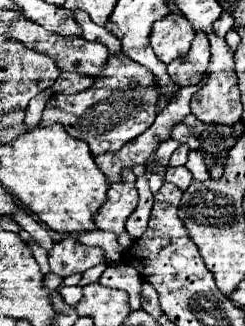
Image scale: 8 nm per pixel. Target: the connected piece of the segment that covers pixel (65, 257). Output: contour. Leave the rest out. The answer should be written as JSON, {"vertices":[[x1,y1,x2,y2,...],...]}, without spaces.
{"vertices":[[66,235,62,241,56,241,54,247,48,251,50,271,62,277,72,273,84,273,86,269,102,261,104,257,100,247,86,247,72,235]]}

